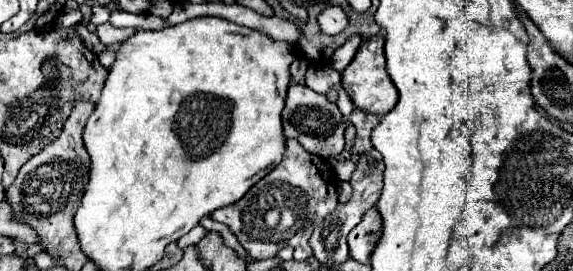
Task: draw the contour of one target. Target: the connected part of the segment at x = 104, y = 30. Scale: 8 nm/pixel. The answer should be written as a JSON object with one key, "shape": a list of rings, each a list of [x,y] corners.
{"shape":[[[109,22],[101,24],[97,28],[97,36],[103,44],[115,44],[115,42],[125,42],[131,34],[135,32],[135,28],[115,28]]]}

